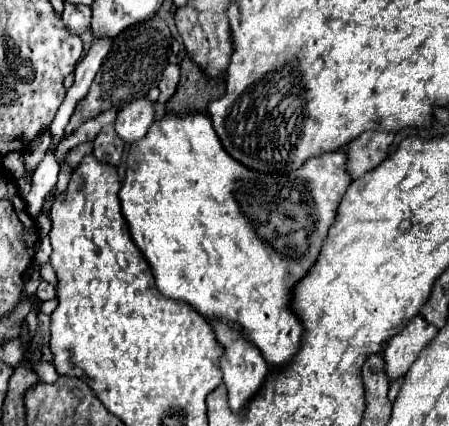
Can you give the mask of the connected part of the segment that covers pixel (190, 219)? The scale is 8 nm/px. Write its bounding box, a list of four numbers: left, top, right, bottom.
[118,113,352,371]

